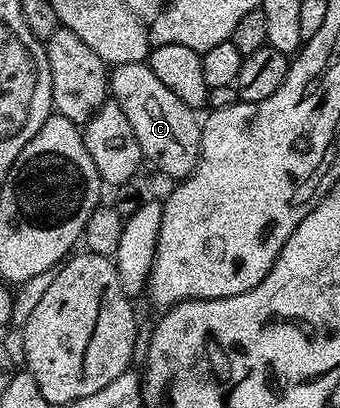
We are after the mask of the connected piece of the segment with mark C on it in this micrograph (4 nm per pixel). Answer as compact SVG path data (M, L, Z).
M147 62L122 64L113 66L110 71L110 95L114 102L126 113L126 121L130 121L130 129L134 129L134 137L138 137L138 145L142 149L144 159L152 162L164 175L169 175L172 181L187 179L196 168L196 162L200 159L200 129L201 120L196 120L197 112L187 107L148 67Z

